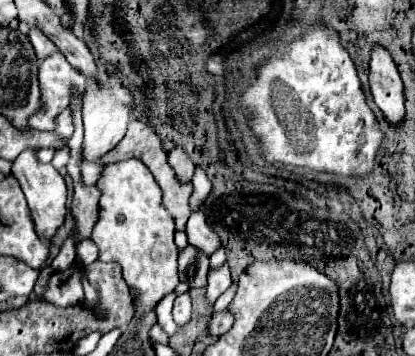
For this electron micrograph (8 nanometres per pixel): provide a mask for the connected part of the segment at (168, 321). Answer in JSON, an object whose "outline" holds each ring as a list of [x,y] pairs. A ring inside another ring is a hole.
{"outline":[[[170,292],[162,298],[160,306],[156,306],[156,316],[158,316],[158,322],[160,326],[166,330],[168,336],[172,336],[176,332],[176,322],[172,318],[172,302],[176,298],[176,292]]]}

